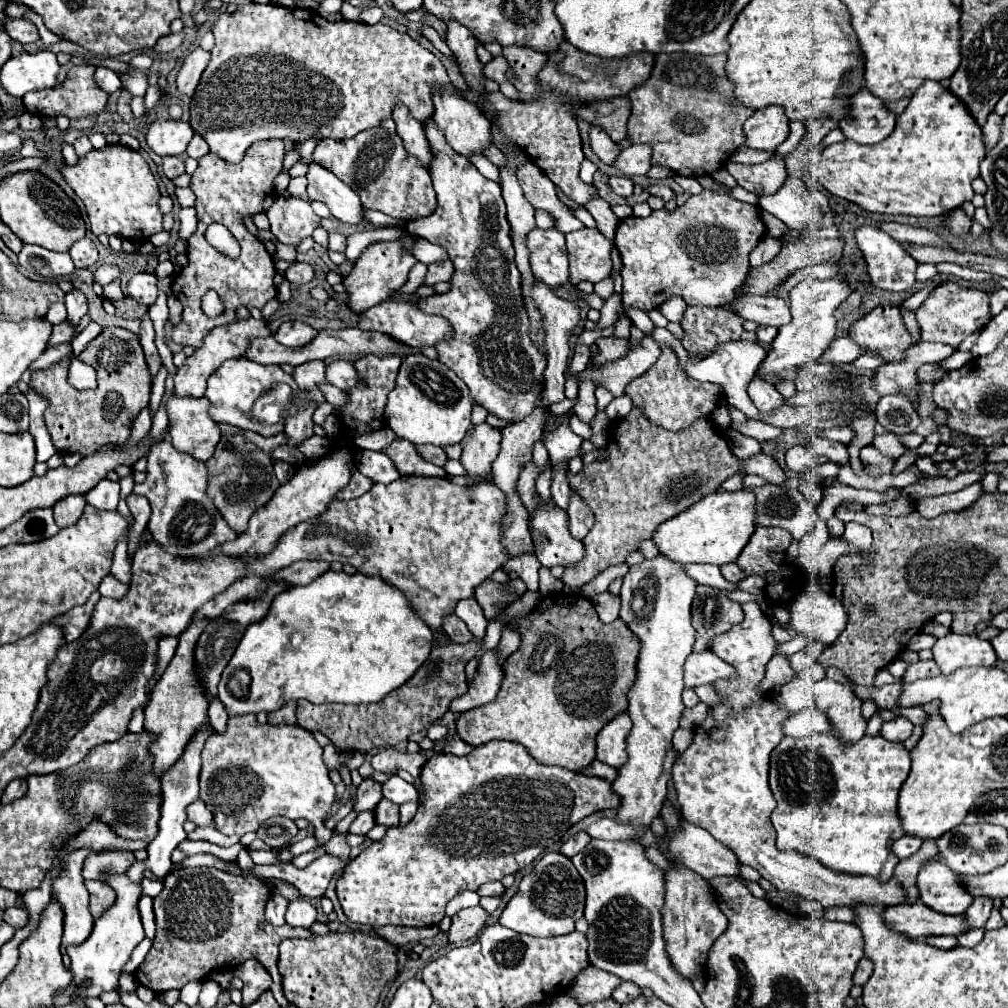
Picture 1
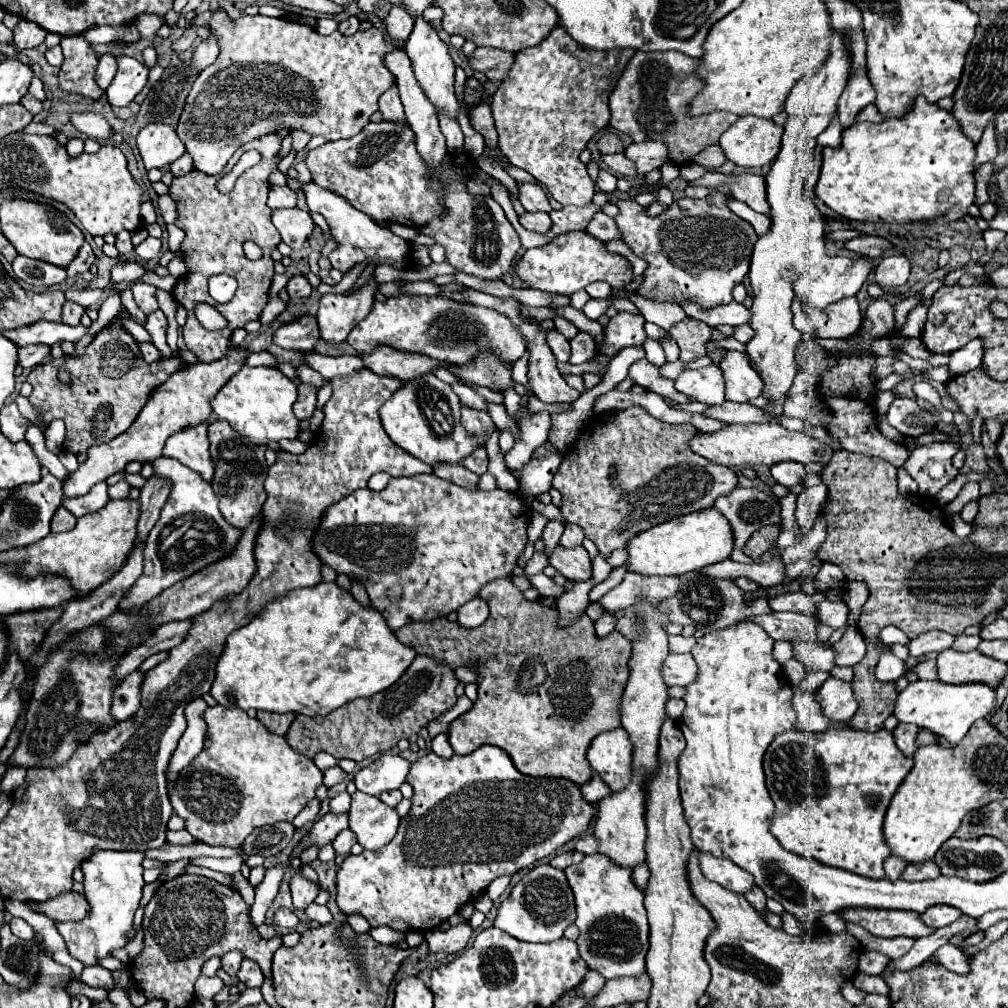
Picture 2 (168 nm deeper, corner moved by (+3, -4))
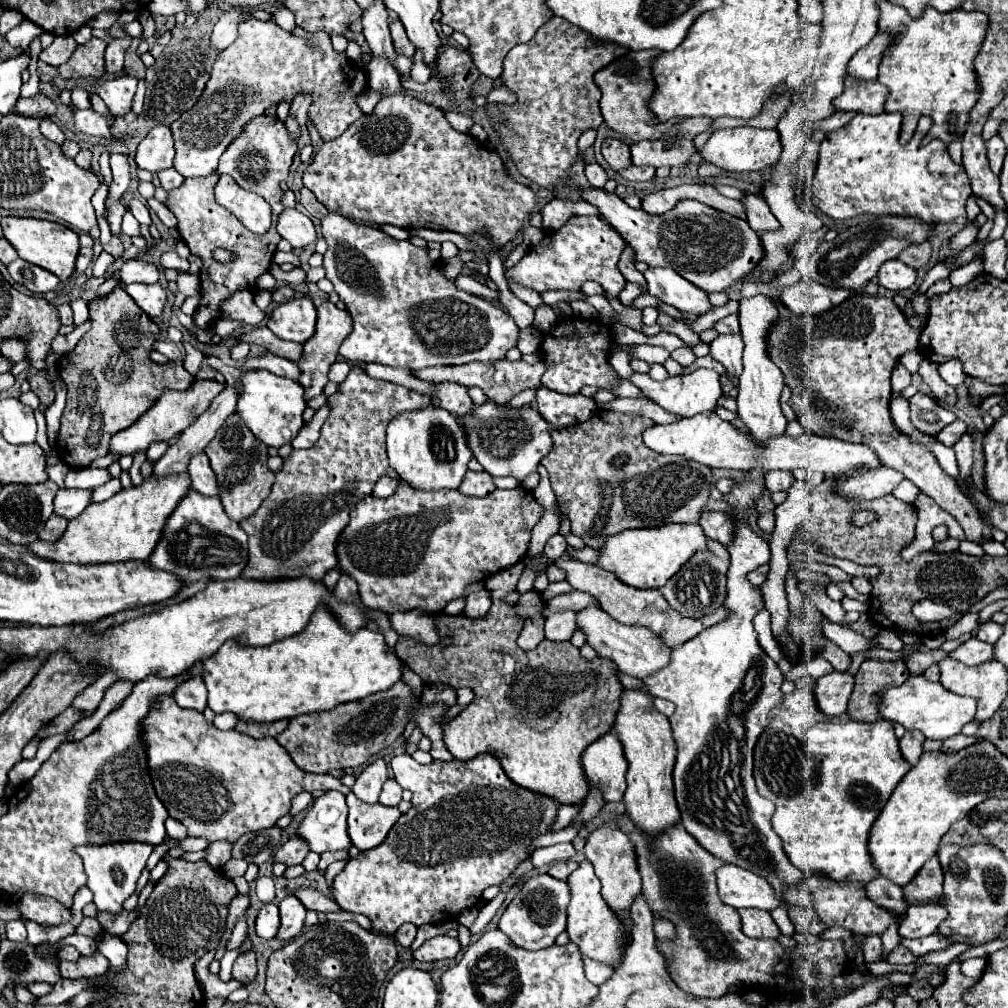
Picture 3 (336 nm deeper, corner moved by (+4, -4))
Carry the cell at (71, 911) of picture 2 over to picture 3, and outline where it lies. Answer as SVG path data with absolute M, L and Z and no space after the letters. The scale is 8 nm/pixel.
M30 893L20 899L18 911L22 919L40 925L60 925L72 917L72 911L68 907L62 907L62 903L58 903L56 899L46 899Z

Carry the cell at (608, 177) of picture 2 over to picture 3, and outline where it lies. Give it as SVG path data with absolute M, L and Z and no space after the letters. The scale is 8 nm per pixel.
M588 163L588 165L584 167L584 175L586 175L586 179L590 181L592 187L604 187L604 183L608 181L604 169L602 169L598 163Z

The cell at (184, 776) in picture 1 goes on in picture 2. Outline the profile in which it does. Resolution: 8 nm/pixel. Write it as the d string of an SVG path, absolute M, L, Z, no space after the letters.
M195 699L187 707L187 729L181 735L179 745L177 745L175 753L171 755L171 761L165 771L167 783L171 783L171 785L177 781L179 773L187 765L191 765L191 761L203 751L203 743L207 737L207 723L203 719L205 709L207 709L207 703L203 699Z

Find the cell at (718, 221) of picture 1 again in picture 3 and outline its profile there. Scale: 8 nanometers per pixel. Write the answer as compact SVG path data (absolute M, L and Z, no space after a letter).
M580 187L578 193L584 201L598 207L600 217L630 243L634 249L634 261L672 267L706 293L728 289L734 281L740 281L754 271L764 257L758 233L752 231L744 219L714 211L712 207L704 207L704 203L686 199L664 215L650 215L642 209L628 207L620 197L606 193L604 189Z

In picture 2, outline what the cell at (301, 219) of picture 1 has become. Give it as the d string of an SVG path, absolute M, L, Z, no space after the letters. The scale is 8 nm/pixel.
M299 207L293 209L275 209L271 215L273 225L281 233L281 239L291 249L301 249L307 241L309 233L313 231L313 219L307 211L301 211Z

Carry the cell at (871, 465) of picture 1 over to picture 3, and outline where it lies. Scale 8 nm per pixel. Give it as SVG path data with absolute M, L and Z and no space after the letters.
M852 293L842 305L836 305L824 313L814 313L814 315L790 313L788 319L780 315L772 323L766 335L766 345L768 345L770 359L784 373L784 383L792 391L788 403L796 411L796 419L808 433L830 435L842 441L866 443L868 447L874 447L876 455L882 459L886 467L900 471L922 493L930 495L944 511L948 511L962 525L968 541L982 545L984 541L992 539L992 531L988 527L982 527L982 523L978 523L978 515L974 515L974 507L970 507L970 501L962 495L954 477L942 471L942 467L938 465L936 457L928 447L904 435L890 417L888 403L890 403L892 369L896 367L896 363L906 351L918 349L918 339L920 339L920 329L910 327L906 315L896 307L896 303L890 297L870 297L870 295Z

